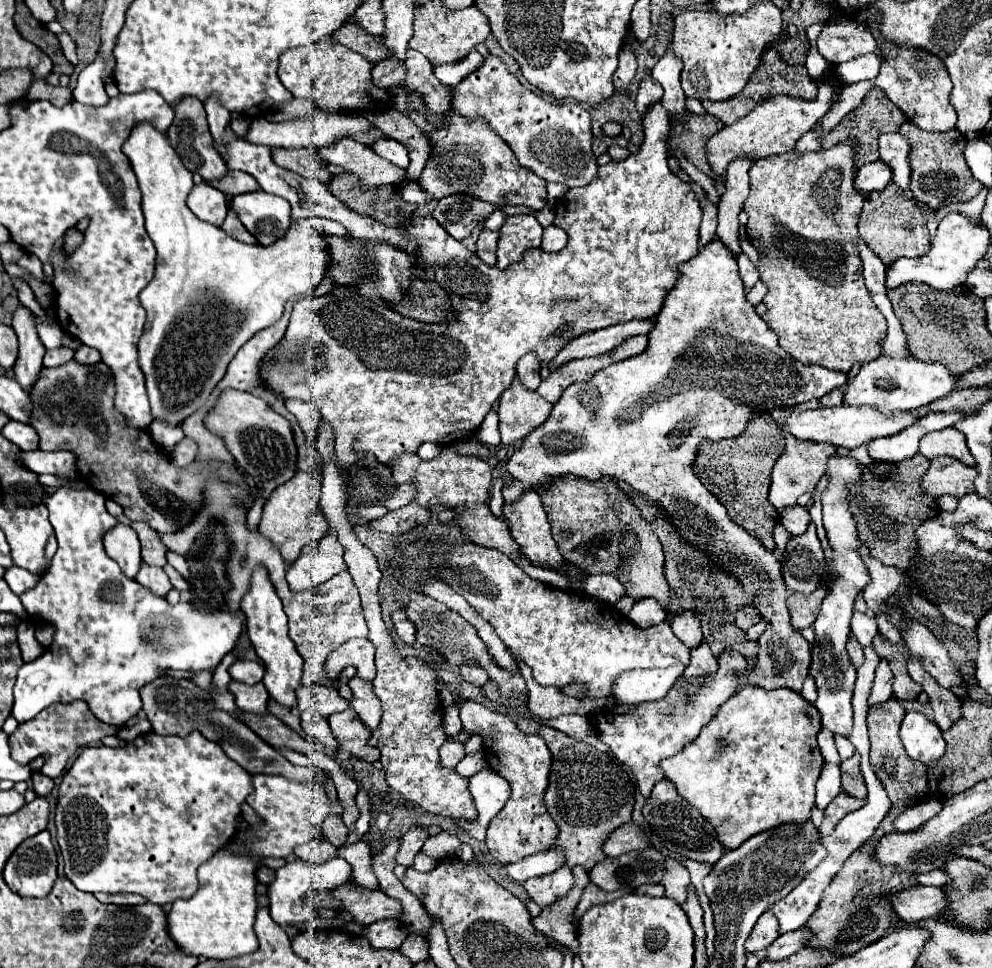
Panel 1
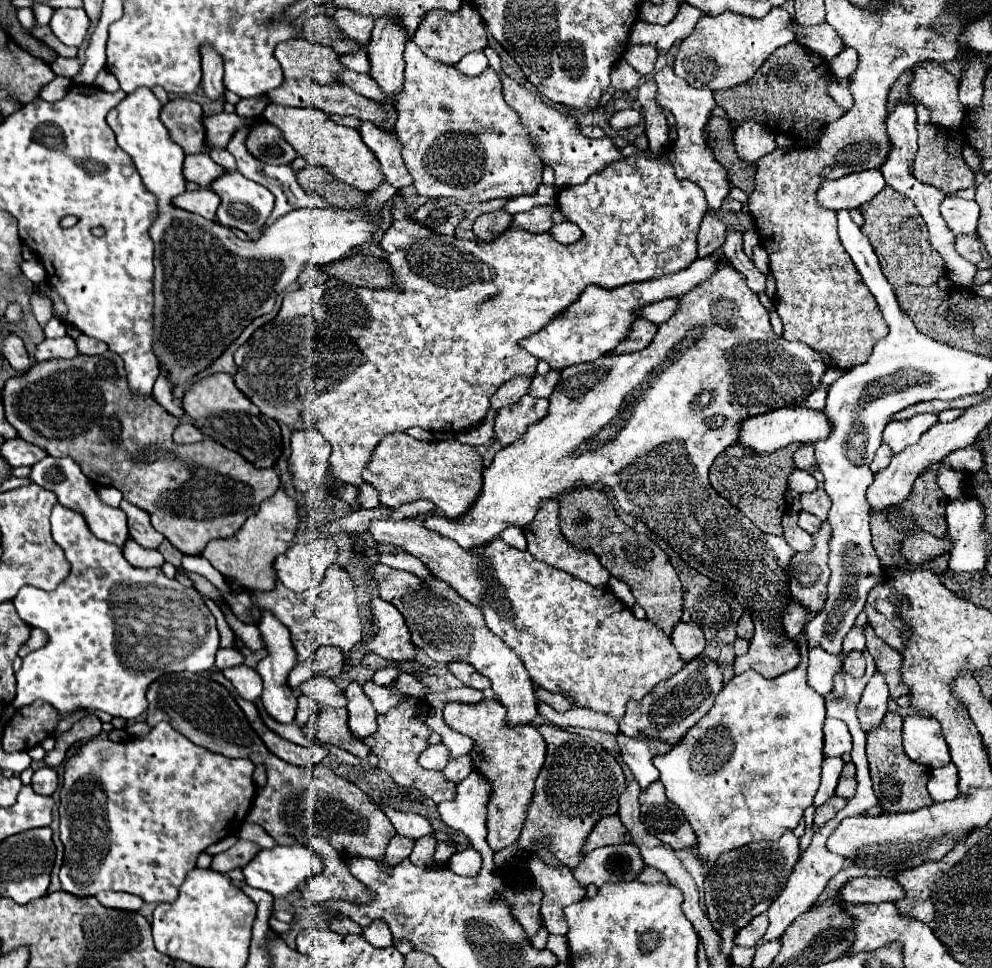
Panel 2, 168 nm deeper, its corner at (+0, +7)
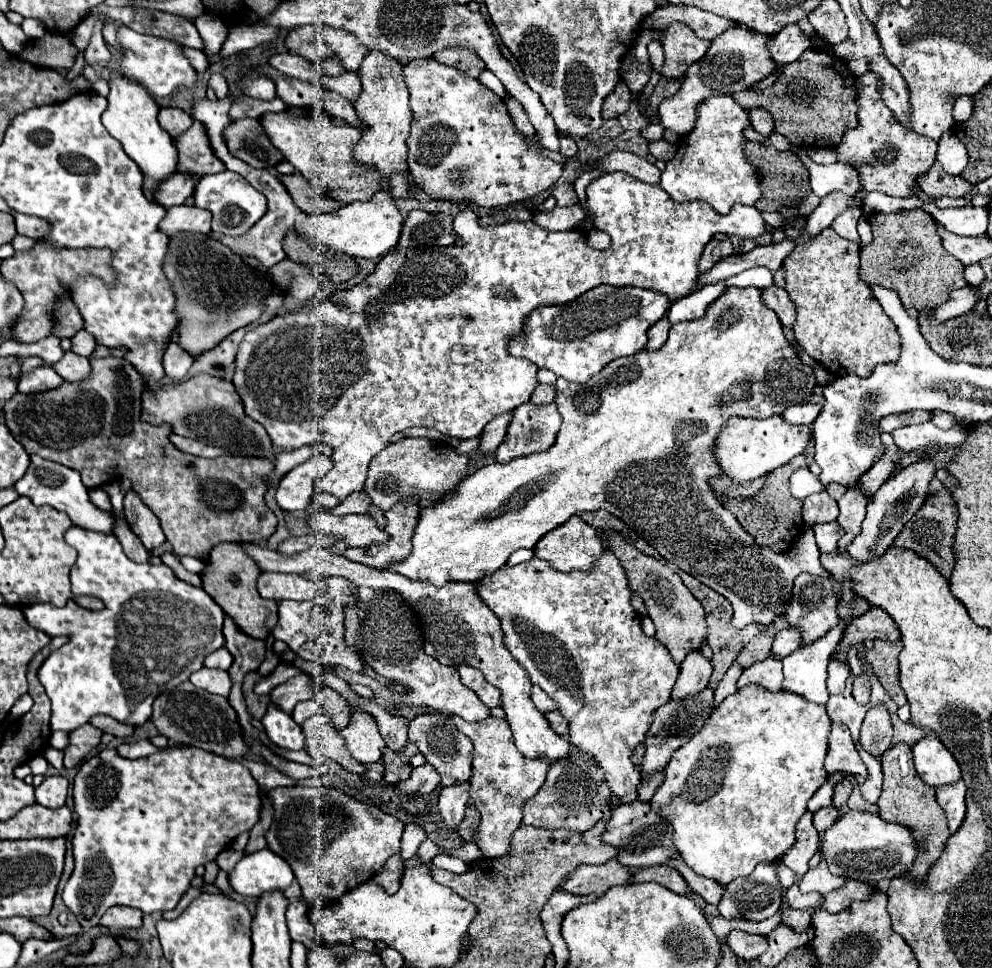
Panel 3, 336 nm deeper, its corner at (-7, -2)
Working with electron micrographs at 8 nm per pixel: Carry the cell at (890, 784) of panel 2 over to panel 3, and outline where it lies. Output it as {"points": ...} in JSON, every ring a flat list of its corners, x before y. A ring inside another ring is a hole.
{"points":[[899,742,899,744,891,746,879,760,881,760,881,766,883,766,883,792,877,800,879,816,887,822,897,822,897,824,909,826,913,830,913,834,919,840,923,852,919,854,919,858,915,860,915,866,905,876,919,880,933,866,933,862,941,856,943,846,945,846,947,838,951,836,951,832,947,828,945,812,935,802,935,788,925,784,919,778,919,774,915,772,913,754,911,754,911,748,907,744]]}

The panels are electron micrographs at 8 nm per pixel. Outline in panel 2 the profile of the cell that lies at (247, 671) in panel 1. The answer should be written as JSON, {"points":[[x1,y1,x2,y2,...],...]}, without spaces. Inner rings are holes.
{"points":[[218,649,216,653,216,667,218,669,226,669,226,667,234,667,242,663,242,655,236,649]]}

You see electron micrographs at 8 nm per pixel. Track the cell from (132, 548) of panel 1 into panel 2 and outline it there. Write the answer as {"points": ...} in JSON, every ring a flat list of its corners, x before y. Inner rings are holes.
{"points":[[44,457,42,461,34,463,30,467,30,475,28,479,52,493,56,493,58,497,58,503,80,513,84,517,84,521,88,523,90,531,98,537,98,539,104,539,108,543,114,543,118,547,124,547,124,539,128,539,128,525,126,525,126,515,116,509,116,507,110,507,106,505,98,495,96,495,96,489,92,487,92,483,86,479,86,475,80,471,78,463,70,457,62,457,62,459,54,459,54,457]]}

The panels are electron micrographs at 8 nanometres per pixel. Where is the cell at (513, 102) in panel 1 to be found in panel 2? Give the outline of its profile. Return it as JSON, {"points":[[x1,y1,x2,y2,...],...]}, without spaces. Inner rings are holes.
{"points":[[502,75,500,81,502,81,504,97,510,103,510,107,518,113,520,121,526,127,532,127,532,135,536,135,536,147,540,147,540,155,544,155,544,163,552,165,552,169,556,173,556,179,554,179,556,187,562,189,562,187,570,187,570,185,580,185,592,173,598,173,606,165,624,159,624,155,618,151,618,147,614,145,614,141,610,137,588,139,588,137,580,135,580,129,578,129,578,123,574,117,568,117,568,115,552,109,550,105,542,103,540,97,526,91,522,85,518,85,516,81,512,81,506,75]]}

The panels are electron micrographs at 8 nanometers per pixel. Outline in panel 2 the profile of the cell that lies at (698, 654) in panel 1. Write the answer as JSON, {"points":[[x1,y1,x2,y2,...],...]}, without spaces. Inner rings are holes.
{"points":[[700,655,700,659,694,659,688,663,680,673,670,677,668,681,656,685,642,701,628,703,626,715,620,723,620,731,628,737,656,737,668,745,676,745,682,735,696,725,712,707,720,687,722,687,722,673,714,661]]}

